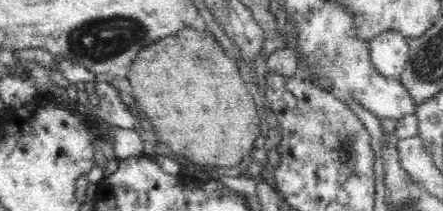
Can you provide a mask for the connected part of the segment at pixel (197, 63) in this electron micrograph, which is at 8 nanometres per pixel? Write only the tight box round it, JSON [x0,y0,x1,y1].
[128,27,260,169]

